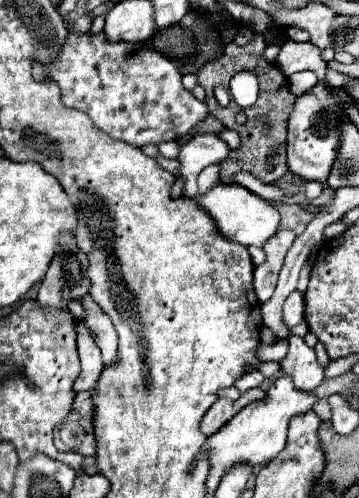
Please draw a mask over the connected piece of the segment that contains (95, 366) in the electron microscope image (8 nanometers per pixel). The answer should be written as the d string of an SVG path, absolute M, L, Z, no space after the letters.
M77 324L77 348L81 358L81 374L75 380L73 390L75 392L91 390L99 380L99 374L103 370L103 360L101 360L101 350L95 344L95 338L83 324Z

